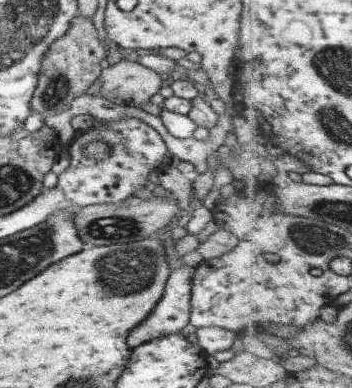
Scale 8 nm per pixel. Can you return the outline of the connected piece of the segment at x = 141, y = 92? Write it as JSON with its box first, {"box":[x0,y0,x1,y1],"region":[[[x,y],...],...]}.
{"box":[100,60,162,107],"region":[[[127,60],[111,65],[102,69],[100,74],[101,88],[100,93],[105,99],[112,101],[123,101],[127,105],[140,107],[141,101],[149,100],[152,95],[155,95],[161,89],[162,75],[153,71],[153,69],[144,67],[138,62],[132,63]]]}

